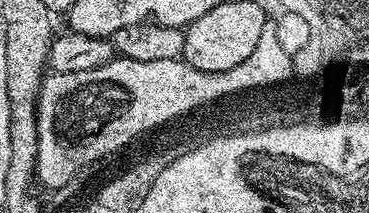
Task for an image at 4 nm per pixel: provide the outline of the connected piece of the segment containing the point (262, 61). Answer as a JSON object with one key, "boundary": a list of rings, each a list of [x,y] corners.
{"boundary":[[[272,23],[265,24],[262,35],[258,35],[258,47],[254,47],[250,59],[242,59],[238,67],[221,73],[198,71],[182,59],[139,61],[122,56],[90,71],[49,72],[36,100],[36,180],[45,190],[60,191],[77,180],[87,165],[126,148],[135,137],[175,117],[187,118],[211,101],[220,103],[249,91],[283,86],[291,73],[294,73],[294,57],[278,43]]]}

